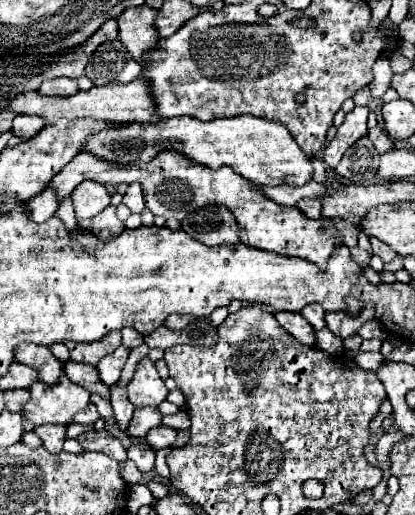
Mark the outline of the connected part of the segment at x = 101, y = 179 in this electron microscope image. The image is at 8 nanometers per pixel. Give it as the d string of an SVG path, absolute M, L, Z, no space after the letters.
M175 151L159 153L157 159L149 163L133 163L129 167L115 167L111 163L105 163L101 159L95 159L93 155L77 153L51 181L47 187L55 189L57 201L63 201L73 193L73 189L83 181L95 181L95 183L133 183L139 181L145 191L145 207L153 215L161 215L165 219L183 219L187 213L195 211L203 205L225 205L235 213L235 219L239 223L239 239L245 245L273 251L279 255L289 257L301 257L307 259L319 269L325 271L329 257L337 247L343 245L343 235L333 225L333 219L307 219L297 207L283 207L273 203L271 199L265 199L261 191L253 191L249 187L249 181L245 181L241 175L237 175L231 167L221 167L217 171L211 171L209 167L189 163L189 159L177 155Z

